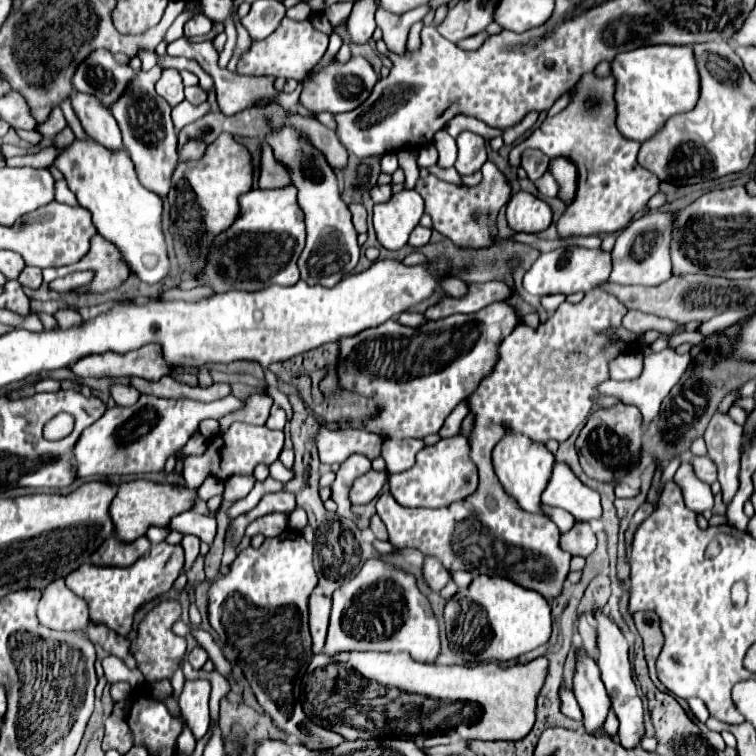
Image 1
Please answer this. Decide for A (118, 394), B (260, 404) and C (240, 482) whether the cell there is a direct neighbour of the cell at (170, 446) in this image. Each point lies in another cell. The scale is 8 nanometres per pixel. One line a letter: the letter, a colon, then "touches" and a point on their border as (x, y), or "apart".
A: touches (129, 406)
B: touches (238, 410)
C: apart

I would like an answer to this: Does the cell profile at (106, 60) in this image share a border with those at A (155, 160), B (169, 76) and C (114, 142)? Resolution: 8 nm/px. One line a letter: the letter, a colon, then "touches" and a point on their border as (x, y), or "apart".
A: touches (125, 91)
B: apart
C: touches (93, 98)

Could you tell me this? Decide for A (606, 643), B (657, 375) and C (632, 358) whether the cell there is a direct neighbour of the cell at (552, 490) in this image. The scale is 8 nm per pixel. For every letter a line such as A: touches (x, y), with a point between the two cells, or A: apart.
A: apart
B: apart
C: apart

